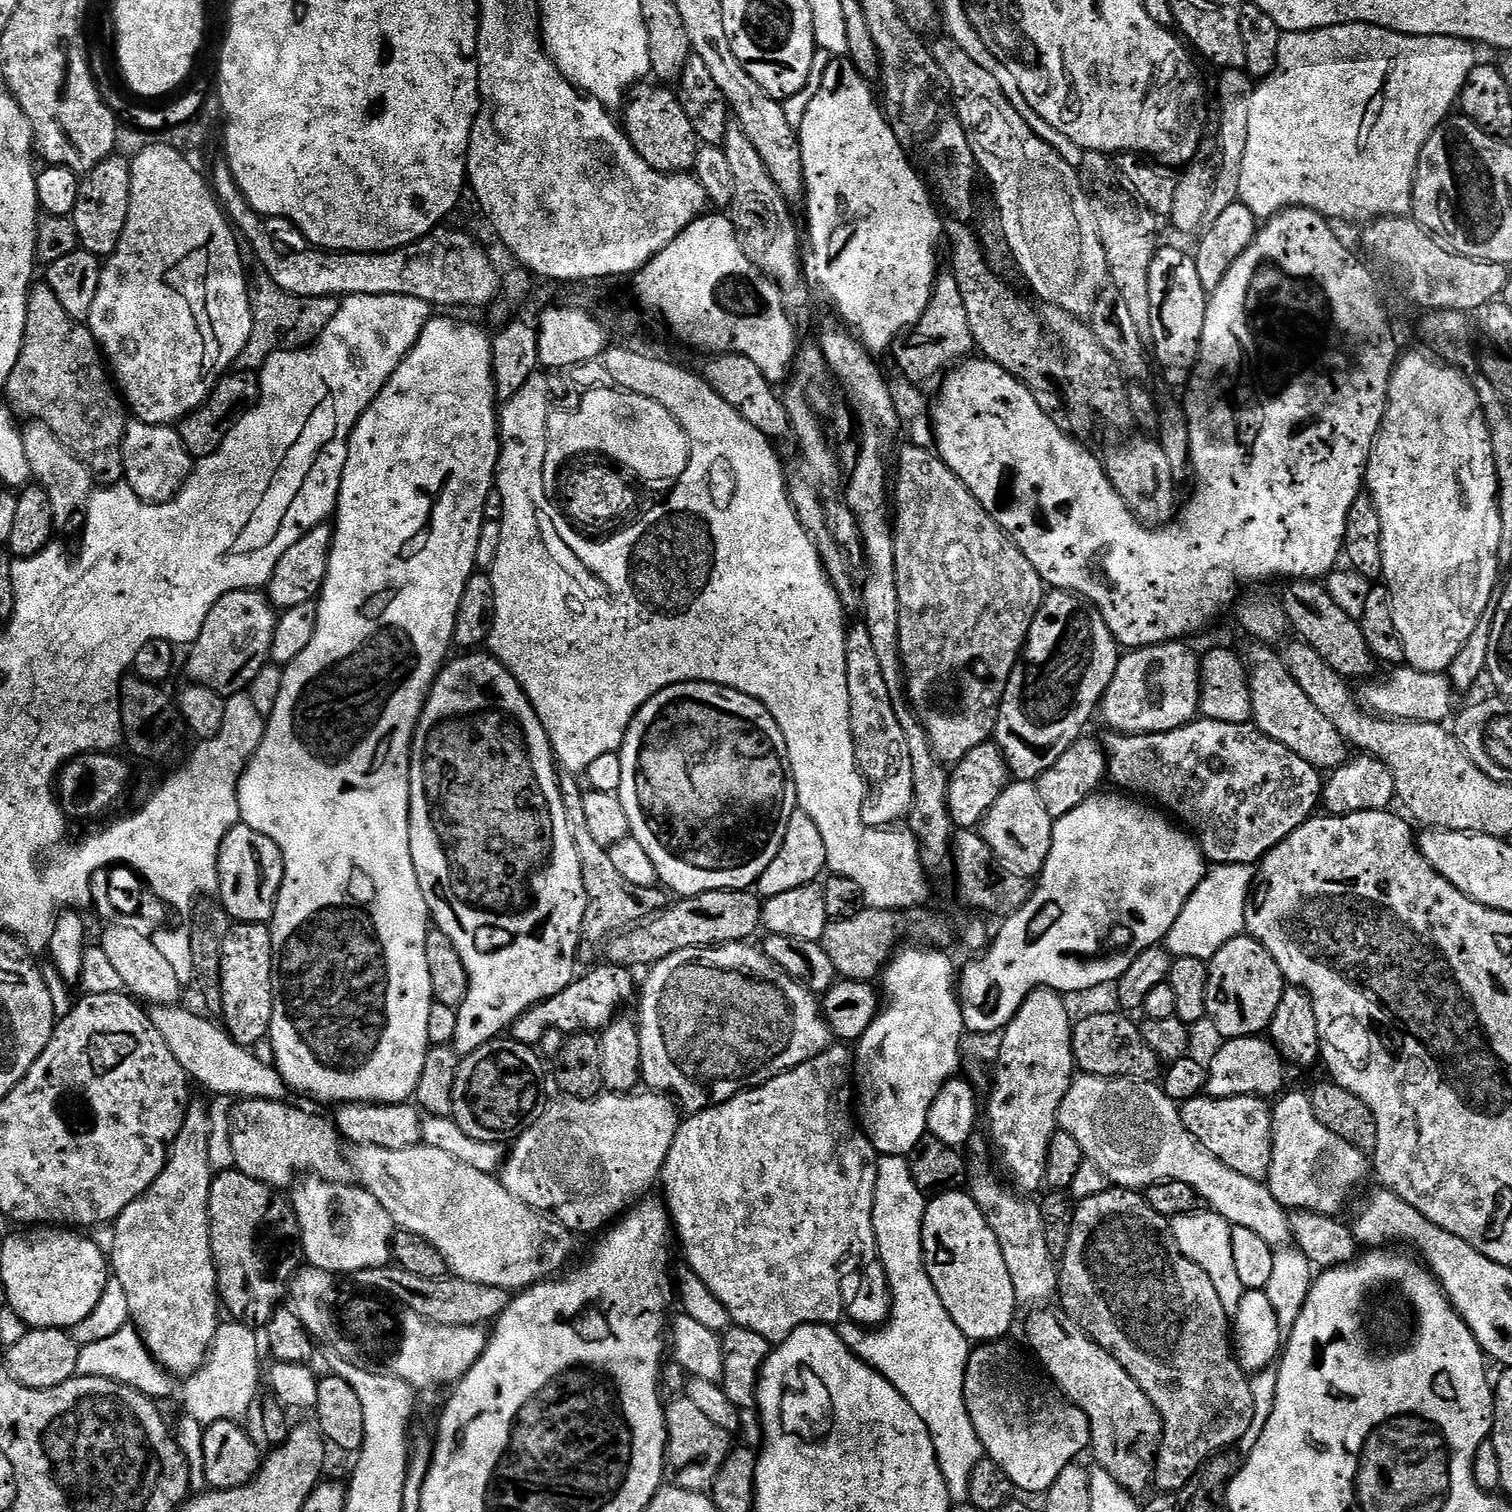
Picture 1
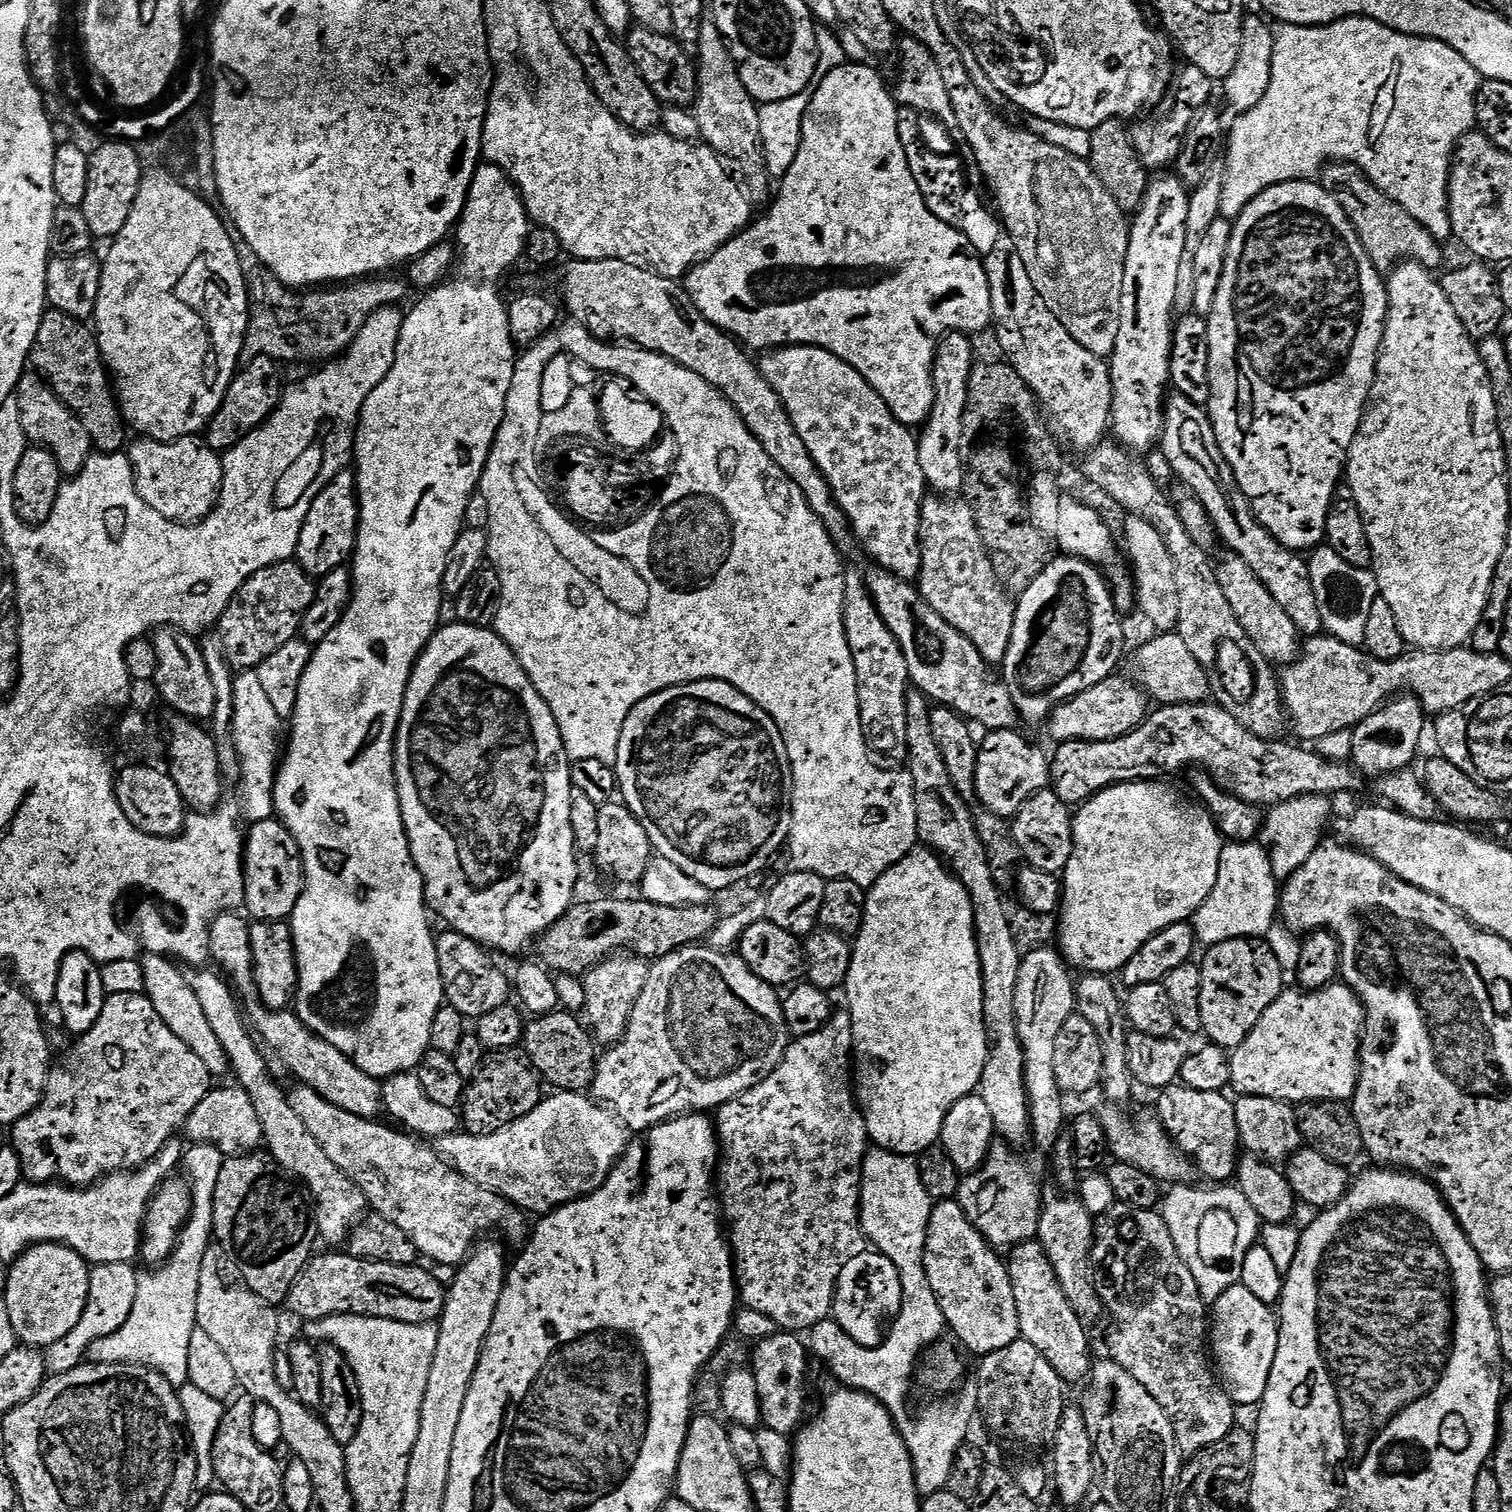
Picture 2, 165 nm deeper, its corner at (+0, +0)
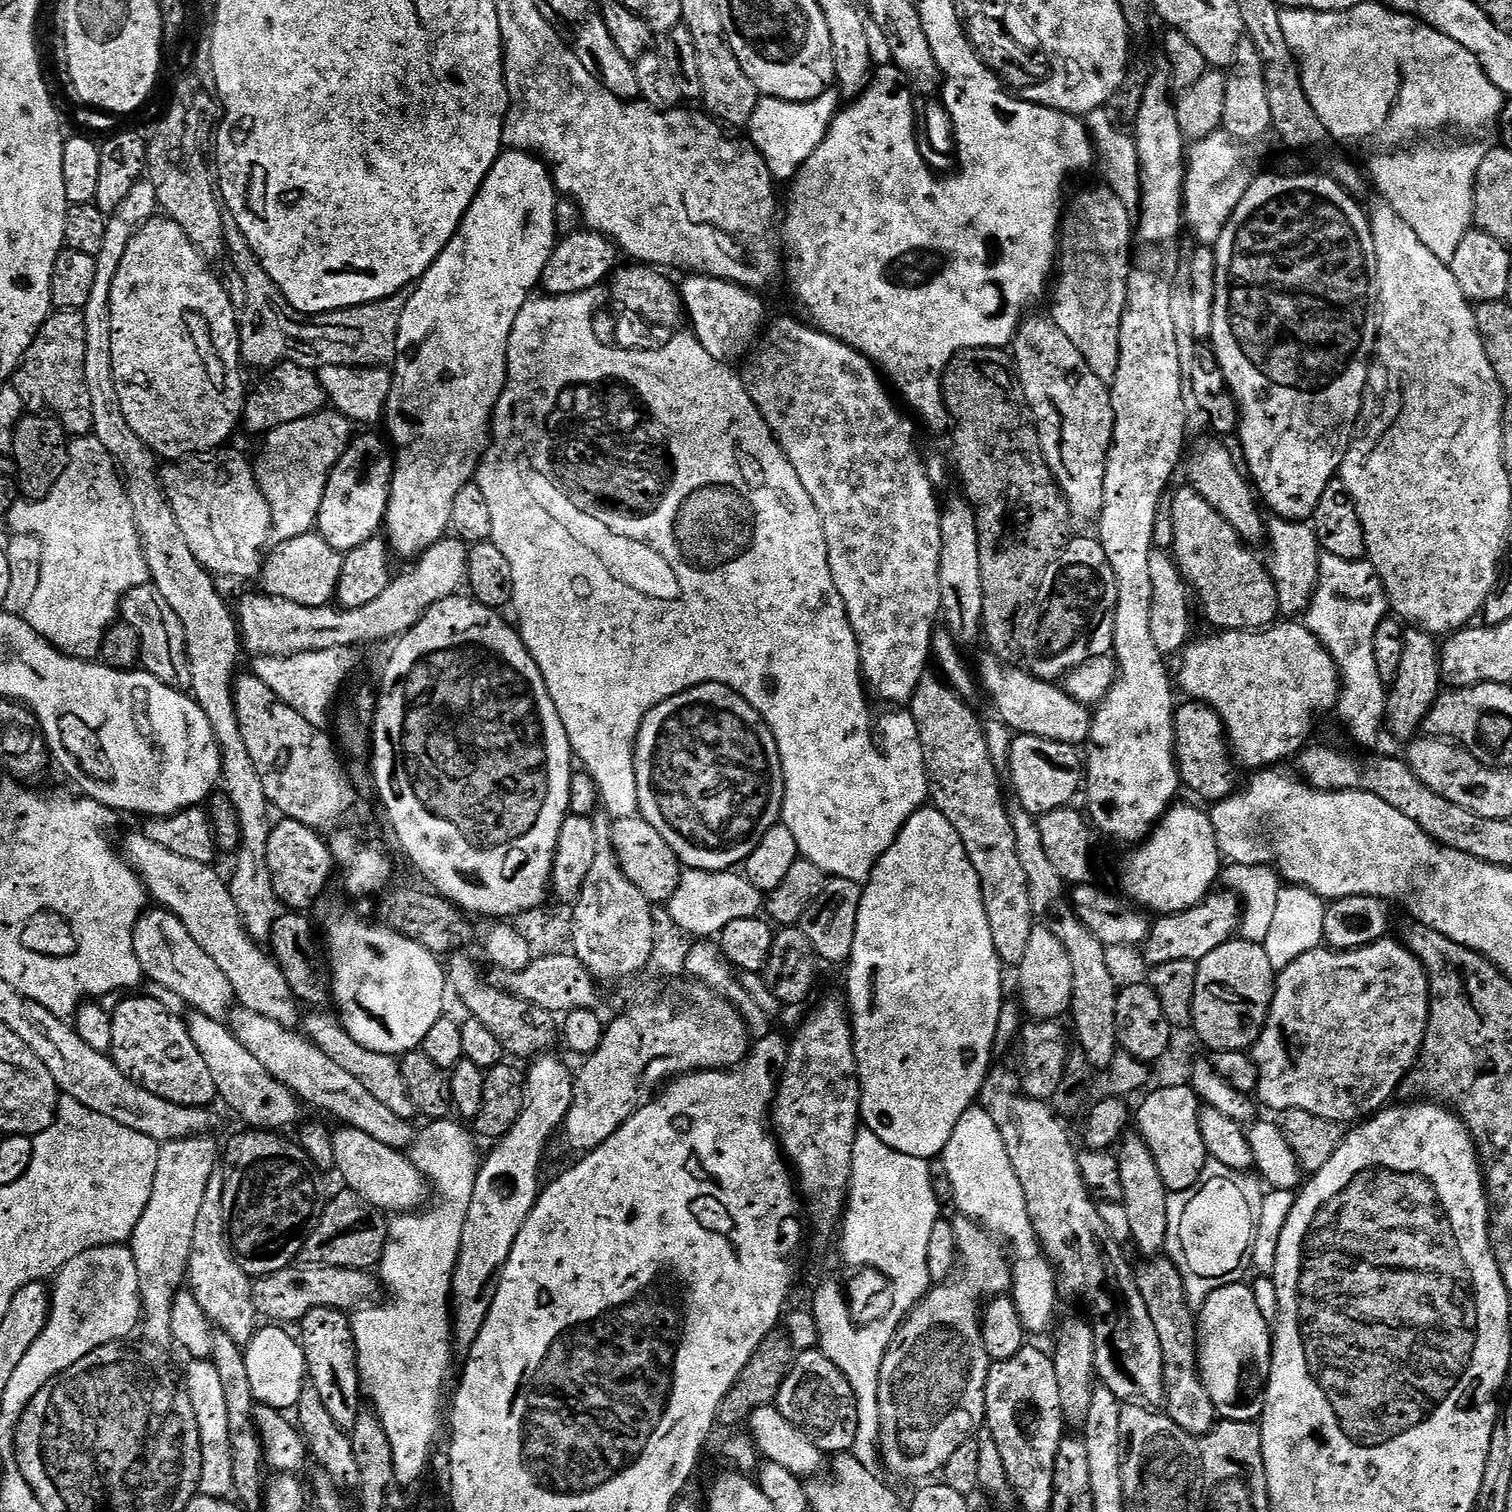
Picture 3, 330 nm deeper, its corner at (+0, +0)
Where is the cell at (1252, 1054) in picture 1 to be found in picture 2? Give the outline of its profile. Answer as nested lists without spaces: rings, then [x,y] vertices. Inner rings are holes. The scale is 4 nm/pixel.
[[[1343,982],[1316,992],[1285,990],[1258,1018],[1258,1026],[1231,1053],[1232,1082],[1240,1096],[1283,1100],[1293,1106],[1313,1100],[1351,1101],[1360,1077],[1364,1008]]]

